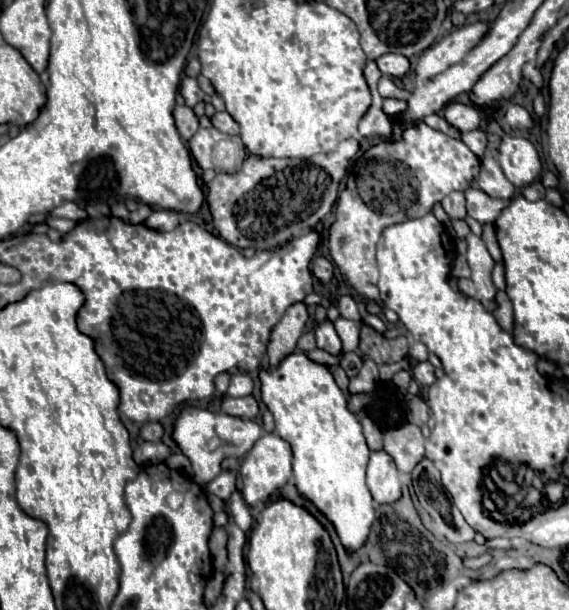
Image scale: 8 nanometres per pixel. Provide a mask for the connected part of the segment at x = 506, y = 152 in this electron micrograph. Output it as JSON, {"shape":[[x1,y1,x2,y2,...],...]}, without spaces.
{"shape":[[506,135,500,145,498,163,506,175,506,179,516,187,524,189,534,183,542,173,542,163,536,147,524,137]]}

